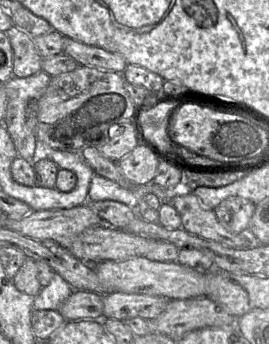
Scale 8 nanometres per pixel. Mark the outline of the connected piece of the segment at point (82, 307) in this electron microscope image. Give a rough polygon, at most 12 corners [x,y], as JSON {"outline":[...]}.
{"outline":[[74,290],[65,321],[103,320],[103,295]]}

